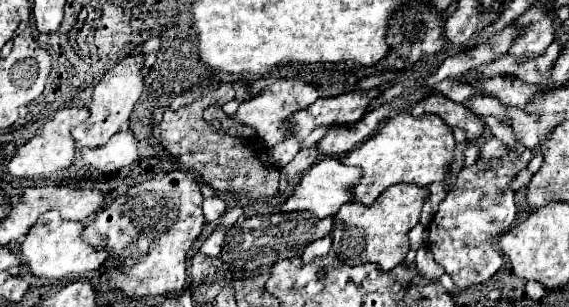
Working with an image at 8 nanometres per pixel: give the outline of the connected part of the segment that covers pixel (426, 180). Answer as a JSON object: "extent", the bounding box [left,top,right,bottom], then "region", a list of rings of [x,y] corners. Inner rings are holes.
{"extent":[341,112,455,206],"region":[[[405,112],[395,114],[385,122],[385,126],[371,136],[367,142],[359,144],[355,150],[341,156],[343,164],[359,166],[363,170],[357,184],[351,186],[353,202],[361,202],[371,206],[377,196],[399,182],[429,186],[433,182],[443,182],[447,176],[447,168],[451,166],[455,150],[455,140],[451,128],[435,114],[411,116]]]}

